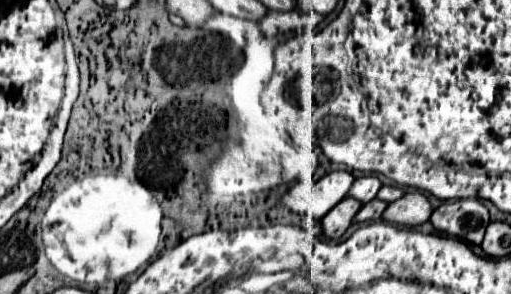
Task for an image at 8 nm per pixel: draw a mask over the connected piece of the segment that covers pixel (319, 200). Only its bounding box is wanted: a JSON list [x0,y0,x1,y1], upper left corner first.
[283,171,355,219]

